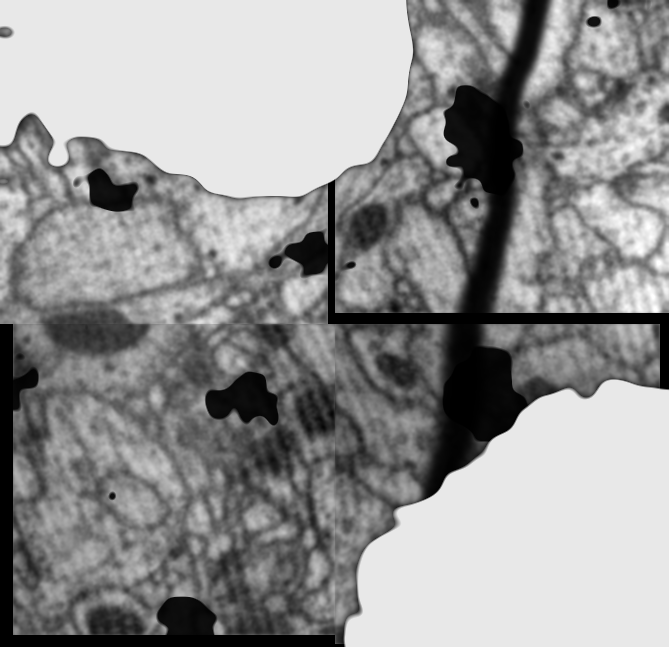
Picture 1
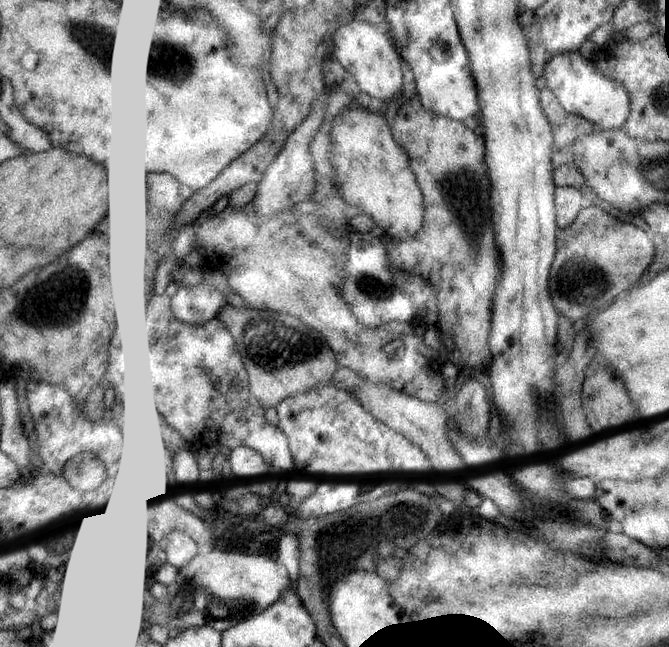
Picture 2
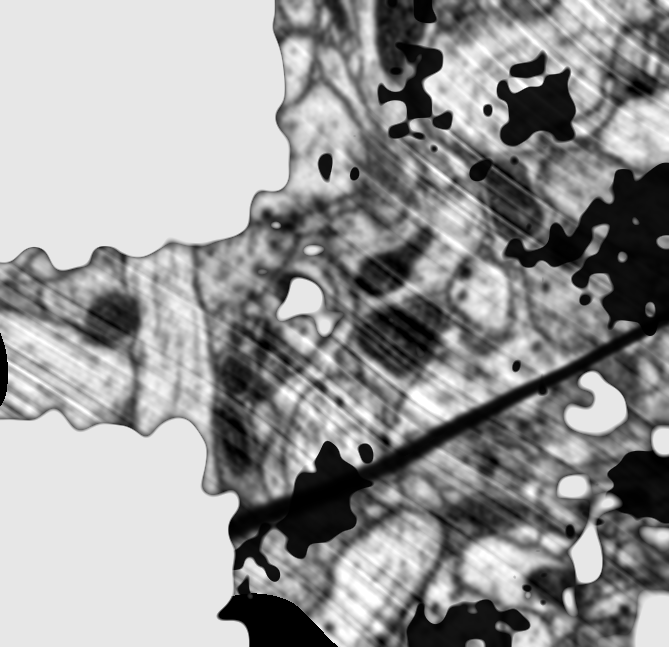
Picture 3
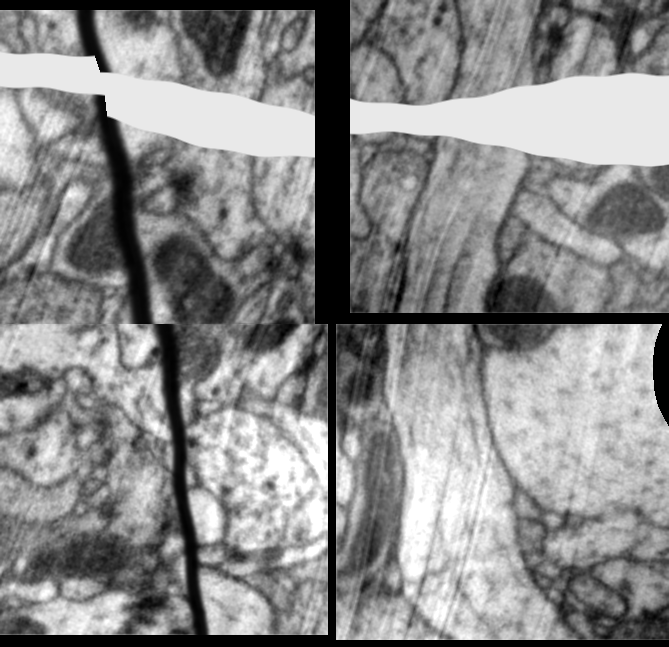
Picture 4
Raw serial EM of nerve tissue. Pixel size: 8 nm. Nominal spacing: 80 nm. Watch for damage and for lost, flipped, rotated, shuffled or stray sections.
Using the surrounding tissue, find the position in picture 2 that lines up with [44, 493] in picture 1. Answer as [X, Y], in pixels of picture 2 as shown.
[13, 479]

